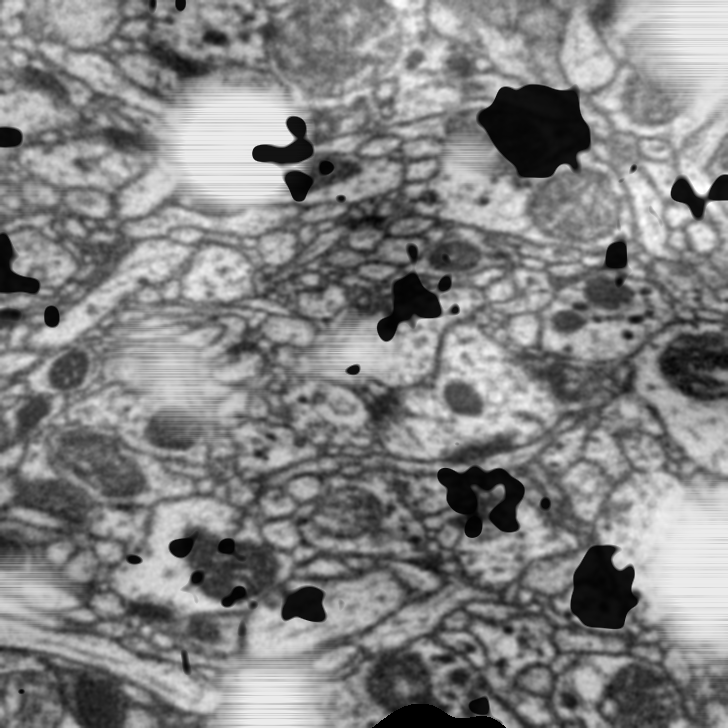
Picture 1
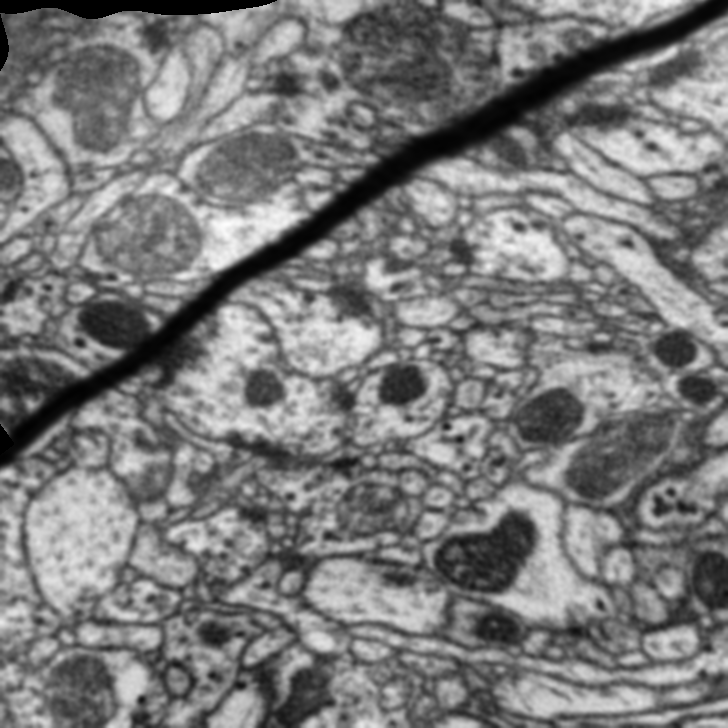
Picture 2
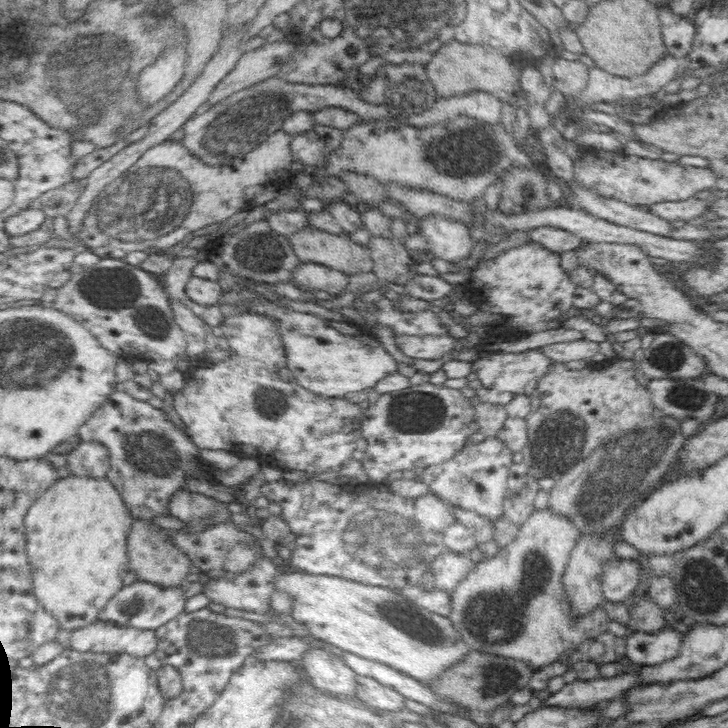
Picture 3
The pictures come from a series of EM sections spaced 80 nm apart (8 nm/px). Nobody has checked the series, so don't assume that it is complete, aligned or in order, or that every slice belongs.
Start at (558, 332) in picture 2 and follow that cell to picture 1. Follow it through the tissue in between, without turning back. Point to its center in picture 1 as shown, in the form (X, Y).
(197, 339)

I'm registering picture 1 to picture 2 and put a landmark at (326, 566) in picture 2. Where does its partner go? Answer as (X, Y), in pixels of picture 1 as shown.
(392, 570)

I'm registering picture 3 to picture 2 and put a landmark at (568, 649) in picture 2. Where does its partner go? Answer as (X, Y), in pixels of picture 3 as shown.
(569, 677)

